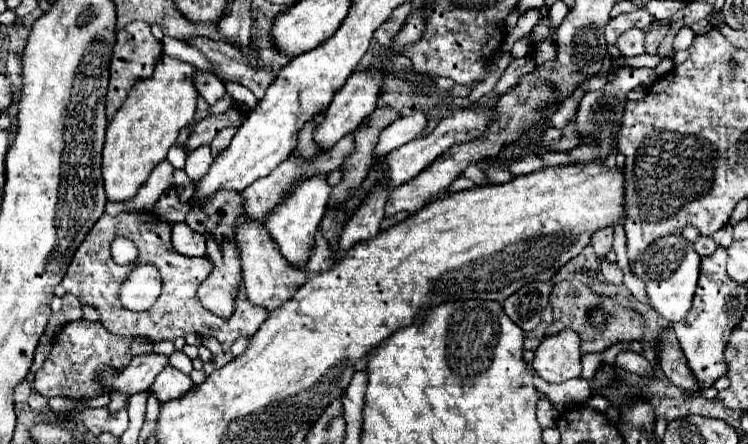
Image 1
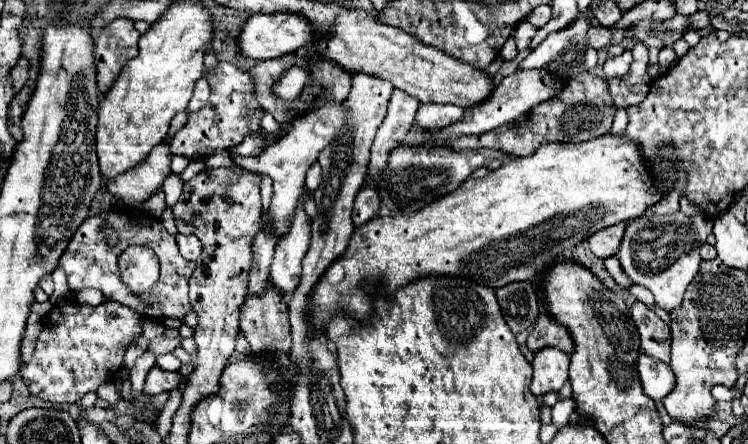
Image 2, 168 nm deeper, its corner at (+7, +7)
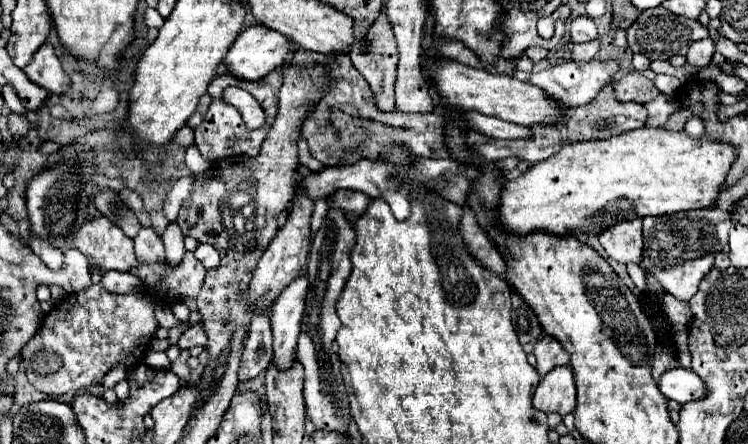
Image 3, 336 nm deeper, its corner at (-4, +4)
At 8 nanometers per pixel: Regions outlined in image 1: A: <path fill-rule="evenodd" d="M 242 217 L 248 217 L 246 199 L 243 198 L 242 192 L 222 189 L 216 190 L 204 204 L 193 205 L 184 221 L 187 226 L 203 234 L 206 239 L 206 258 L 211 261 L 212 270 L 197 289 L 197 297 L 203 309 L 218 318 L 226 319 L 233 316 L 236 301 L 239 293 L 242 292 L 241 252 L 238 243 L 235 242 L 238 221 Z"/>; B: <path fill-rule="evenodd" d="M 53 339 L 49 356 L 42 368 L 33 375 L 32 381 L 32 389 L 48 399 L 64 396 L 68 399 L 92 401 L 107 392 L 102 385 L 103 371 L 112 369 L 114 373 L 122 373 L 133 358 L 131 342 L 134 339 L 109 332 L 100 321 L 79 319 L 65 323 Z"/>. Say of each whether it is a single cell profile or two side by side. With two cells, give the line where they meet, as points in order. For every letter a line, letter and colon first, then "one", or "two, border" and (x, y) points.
A: one
B: one

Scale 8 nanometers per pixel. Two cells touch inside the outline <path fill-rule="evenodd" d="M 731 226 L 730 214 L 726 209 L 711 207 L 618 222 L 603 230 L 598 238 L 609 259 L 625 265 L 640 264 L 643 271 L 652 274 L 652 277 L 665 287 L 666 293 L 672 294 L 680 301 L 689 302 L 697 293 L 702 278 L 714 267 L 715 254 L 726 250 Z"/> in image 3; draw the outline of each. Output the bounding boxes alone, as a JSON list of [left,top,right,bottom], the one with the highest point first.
[[640,207,732,302],[598,219,643,264]]

